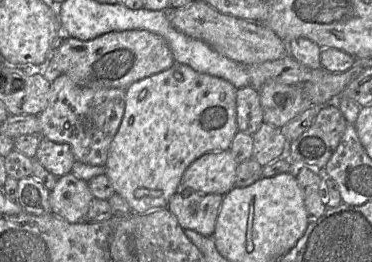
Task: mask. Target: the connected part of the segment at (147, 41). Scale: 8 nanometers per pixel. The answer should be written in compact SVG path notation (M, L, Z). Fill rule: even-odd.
M147 30L112 31L92 40L63 39L61 44L51 53L48 69L43 76L51 83L59 75L65 74L79 86L126 89L133 82L164 71L174 63L170 48L160 35Z

